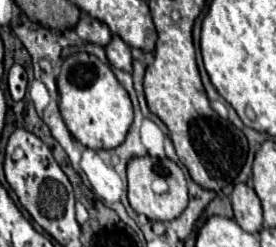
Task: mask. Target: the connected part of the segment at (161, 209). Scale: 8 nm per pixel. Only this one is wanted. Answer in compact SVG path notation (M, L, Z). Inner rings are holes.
M144 156L144 158L134 158L128 162L128 200L130 200L130 206L138 212L138 214L144 214L148 220L160 220L160 222L166 222L166 220L174 220L178 218L184 208L188 206L188 186L186 186L186 178L184 178L184 172L174 164L170 162L168 158L152 158L152 156ZM156 176L164 176L168 178L168 184L170 184L170 192L164 194L164 196L158 196L152 192L150 188L150 182L156 178Z

